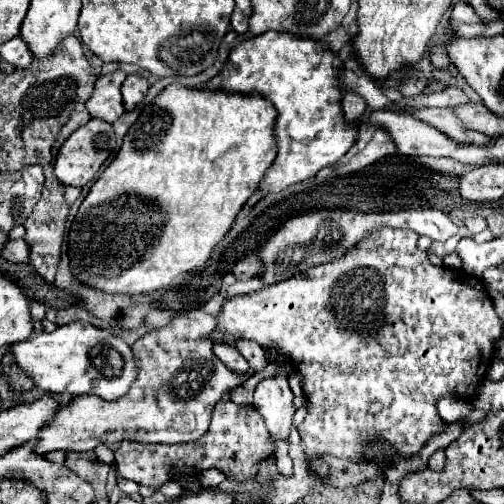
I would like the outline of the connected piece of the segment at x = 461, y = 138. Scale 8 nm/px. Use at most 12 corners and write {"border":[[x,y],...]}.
{"border":[[417,108],[407,114],[461,144],[487,146],[495,138],[461,126],[449,108]]}

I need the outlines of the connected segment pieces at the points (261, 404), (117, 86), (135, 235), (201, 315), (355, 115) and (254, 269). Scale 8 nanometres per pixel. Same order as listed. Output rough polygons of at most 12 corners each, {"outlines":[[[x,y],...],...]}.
{"outlines":[[[287,376],[265,378],[253,406],[269,442],[289,442],[293,394]],[[115,70],[97,78],[87,110],[93,118],[115,122],[125,112]],[[167,86],[89,188],[77,280],[201,268],[273,164],[259,94]],[[181,312],[131,350],[125,398],[59,408],[35,450],[193,442],[247,376]],[[345,92],[341,104],[345,122],[355,124],[367,110],[365,100]],[[247,252],[233,268],[238,280],[248,280],[261,270],[261,260]]]}

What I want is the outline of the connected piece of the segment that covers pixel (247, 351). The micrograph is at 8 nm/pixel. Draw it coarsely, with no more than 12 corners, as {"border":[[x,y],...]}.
{"border":[[239,340],[237,348],[253,372],[267,366],[265,350],[257,342]]}

